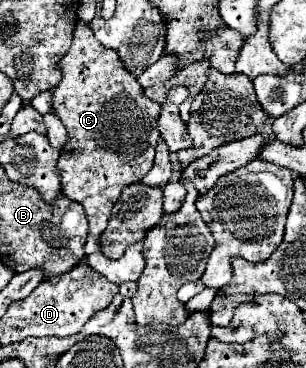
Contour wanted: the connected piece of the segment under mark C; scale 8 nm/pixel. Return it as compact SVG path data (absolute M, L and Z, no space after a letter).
M80 23L76 25L72 47L60 59L58 67L62 71L62 81L52 89L52 111L68 129L68 141L62 147L56 167L60 171L64 195L78 201L86 211L90 233L84 249L86 249L86 255L90 255L100 249L98 237L106 229L110 209L120 197L120 191L124 189L124 185L140 181L152 169L156 141L160 137L156 131L156 115L160 115L160 103L144 95L142 85L124 67L118 51L98 43L88 25L80 25Z

